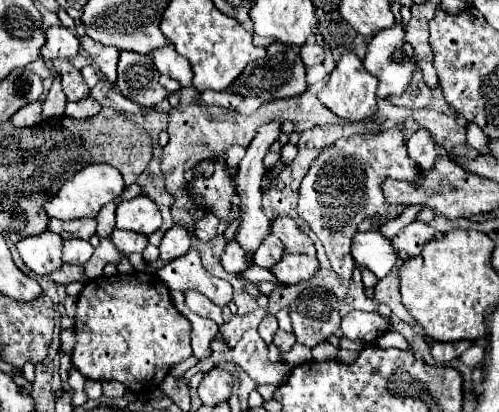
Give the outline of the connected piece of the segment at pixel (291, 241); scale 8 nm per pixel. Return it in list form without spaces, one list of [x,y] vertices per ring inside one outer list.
[[[282,215],[272,221],[272,233],[284,243],[285,253],[271,272],[284,285],[296,285],[308,281],[318,271],[316,249],[310,237],[300,229],[300,225],[290,217]]]

